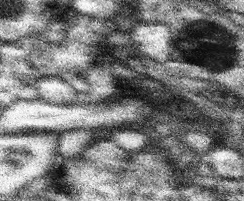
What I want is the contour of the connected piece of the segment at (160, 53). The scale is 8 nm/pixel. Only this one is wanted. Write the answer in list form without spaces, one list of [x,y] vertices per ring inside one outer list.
[[[139,22],[132,30],[134,44],[144,52],[144,56],[150,56],[152,60],[164,64],[172,56],[171,28],[163,22]]]

